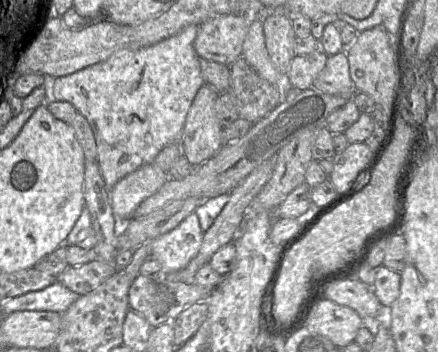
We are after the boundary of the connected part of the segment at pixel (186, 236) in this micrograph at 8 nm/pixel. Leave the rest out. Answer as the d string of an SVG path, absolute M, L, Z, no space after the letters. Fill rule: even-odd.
M192 212L177 227L150 242L151 255L161 263L164 272L179 271L197 255L203 235L204 231L200 226L199 218L196 212Z

